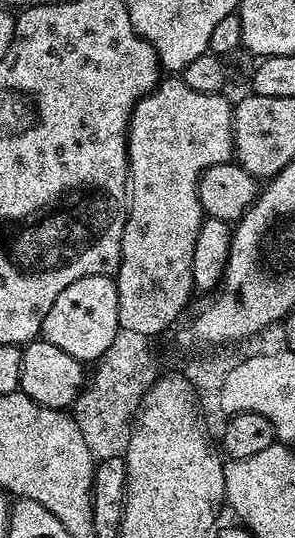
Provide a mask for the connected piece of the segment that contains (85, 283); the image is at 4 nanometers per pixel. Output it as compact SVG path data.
M93 275L77 279L77 283L69 283L69 287L57 295L57 303L53 303L53 307L49 307L49 315L45 315L41 337L42 340L53 343L53 347L61 347L61 351L73 355L73 359L95 363L119 330L114 276Z

